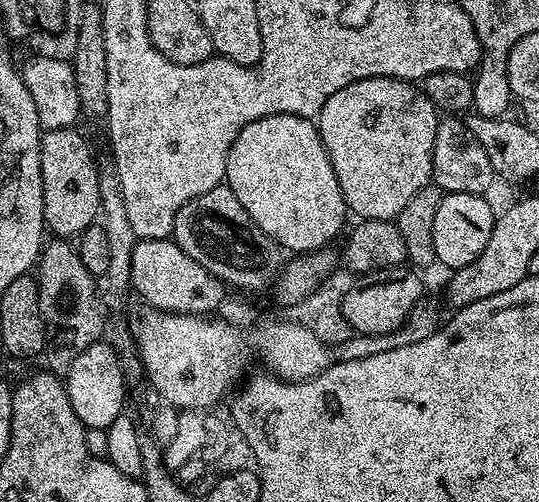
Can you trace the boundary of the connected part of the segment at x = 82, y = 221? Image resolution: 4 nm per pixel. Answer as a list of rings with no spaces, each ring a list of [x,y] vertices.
[[[78,128],[49,130],[39,139],[41,151],[41,183],[43,184],[43,223],[56,238],[71,239],[96,224],[100,216],[99,169],[91,154],[91,145],[78,133]]]

